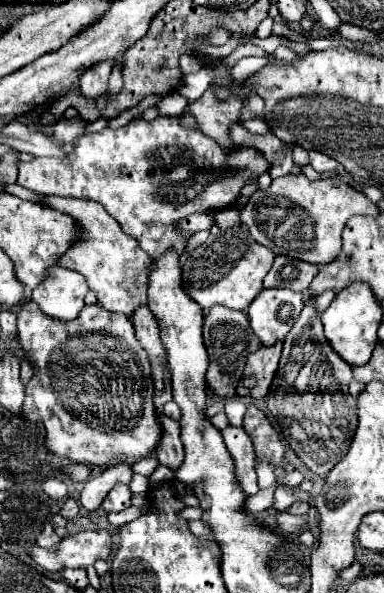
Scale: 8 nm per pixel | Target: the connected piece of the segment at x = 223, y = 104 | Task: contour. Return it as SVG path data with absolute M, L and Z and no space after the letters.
M207 89L205 95L191 105L191 113L197 117L199 129L205 135L215 139L223 149L231 151L231 149L235 149L235 145L229 139L229 127L231 127L231 123L239 121L241 105L243 103L237 99L237 93L229 95L227 101L219 101L211 93L211 89Z

